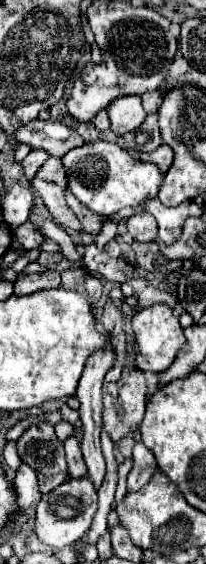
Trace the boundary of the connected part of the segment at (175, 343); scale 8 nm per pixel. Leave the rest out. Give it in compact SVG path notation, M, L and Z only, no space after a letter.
M155 304L151 308L143 308L135 312L133 316L133 332L135 332L135 342L137 342L137 354L135 354L135 364L143 372L161 372L173 364L173 358L179 354L179 350L185 344L183 328L179 324L179 316L173 308L165 304Z

